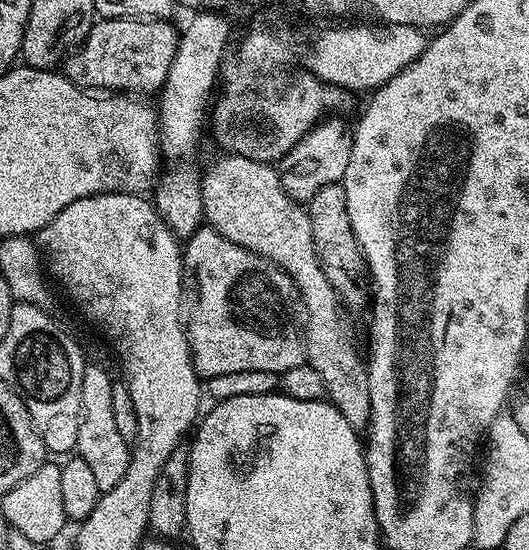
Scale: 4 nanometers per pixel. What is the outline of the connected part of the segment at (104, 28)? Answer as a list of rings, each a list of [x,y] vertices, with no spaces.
[[[107,17],[95,20],[94,26],[85,41],[65,58],[64,75],[80,89],[87,91],[121,91],[126,95],[157,94],[170,70],[172,59],[176,55],[179,30],[170,26],[166,19],[135,19],[132,17]]]

